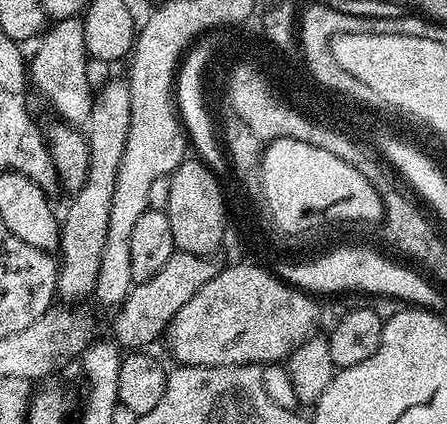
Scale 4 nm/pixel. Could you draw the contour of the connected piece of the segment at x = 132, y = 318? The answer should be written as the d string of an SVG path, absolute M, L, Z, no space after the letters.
M177 250L152 279L137 282L130 290L125 303L115 312L116 317L112 323L115 342L125 350L138 351L149 348L149 344L157 337L159 340L176 311L184 307L200 287L215 277L218 267L212 262L211 258Z

